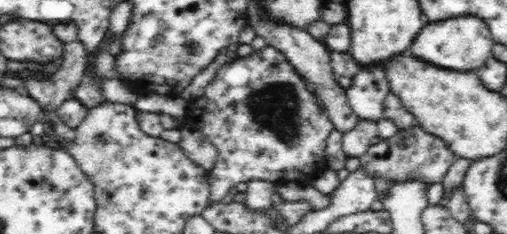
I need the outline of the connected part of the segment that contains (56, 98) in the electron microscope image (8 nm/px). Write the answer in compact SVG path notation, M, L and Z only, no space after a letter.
M73 39L72 41L66 42L62 54L62 66L53 73L51 80L42 81L41 83L35 82L35 80L25 80L25 85L27 87L28 95L34 98L38 104L41 106L40 110L56 110L58 106L61 106L62 102L70 98L70 94L79 82L79 79L85 73L86 66L88 64L88 59L90 54L87 53L87 47L81 39Z

